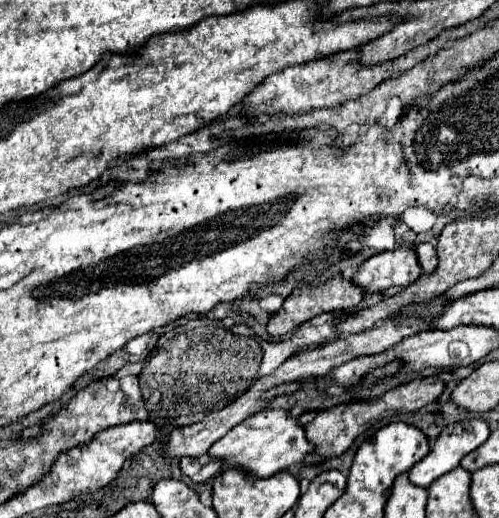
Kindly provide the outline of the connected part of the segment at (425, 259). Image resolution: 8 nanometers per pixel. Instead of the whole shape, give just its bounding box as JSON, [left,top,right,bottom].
[415,244,439,274]

